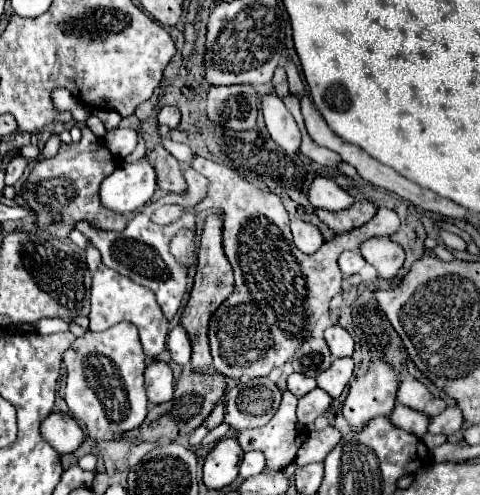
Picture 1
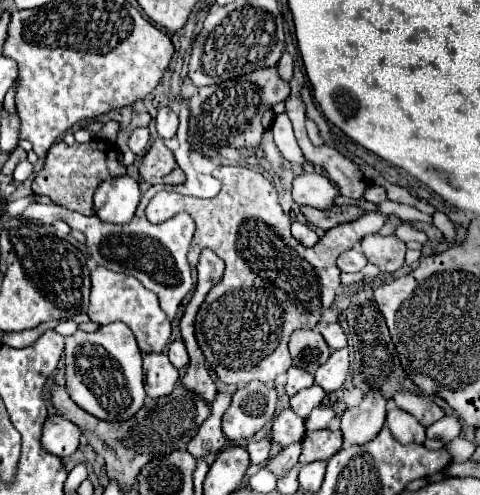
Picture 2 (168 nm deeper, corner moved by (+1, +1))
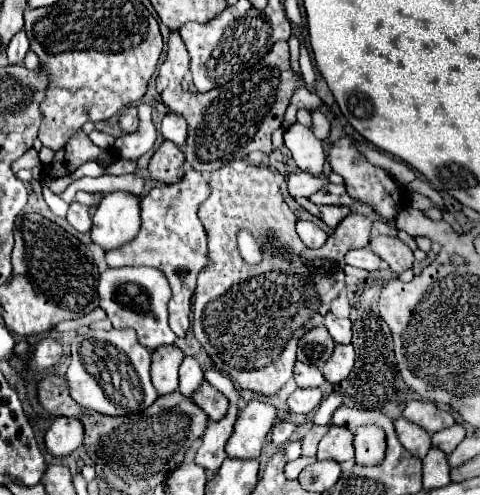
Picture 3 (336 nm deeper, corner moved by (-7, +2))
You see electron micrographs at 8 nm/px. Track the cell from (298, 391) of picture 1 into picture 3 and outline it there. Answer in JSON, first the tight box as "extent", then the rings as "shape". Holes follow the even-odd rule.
{"extent":[294,361,326,387],"shape":[[[296,361],[294,367],[294,381],[298,387],[320,387],[326,379],[322,375],[322,371],[314,365],[306,365],[302,361]]]}

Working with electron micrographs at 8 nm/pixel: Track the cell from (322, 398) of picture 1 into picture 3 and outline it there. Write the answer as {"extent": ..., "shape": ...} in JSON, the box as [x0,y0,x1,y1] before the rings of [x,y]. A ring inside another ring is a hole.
{"extent":[288,389,322,415],"shape":[[[296,389],[290,397],[288,397],[288,407],[294,413],[302,413],[308,415],[310,411],[314,411],[322,401],[322,391],[320,389]]]}

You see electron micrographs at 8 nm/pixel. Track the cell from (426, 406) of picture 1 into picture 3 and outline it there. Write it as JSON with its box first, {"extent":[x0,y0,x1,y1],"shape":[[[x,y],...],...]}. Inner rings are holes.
{"extent":[402,401,454,433],"shape":[[[410,401],[402,415],[428,433],[436,433],[454,425],[454,417],[430,401]]]}

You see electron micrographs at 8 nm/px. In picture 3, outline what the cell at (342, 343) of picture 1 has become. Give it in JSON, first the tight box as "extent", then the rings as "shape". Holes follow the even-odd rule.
{"extent":[324,313,352,343],"shape":[[[328,313],[326,319],[324,319],[324,325],[326,325],[326,329],[330,331],[330,335],[336,343],[350,343],[352,341],[352,323],[350,323],[350,319],[338,319],[332,313]]]}

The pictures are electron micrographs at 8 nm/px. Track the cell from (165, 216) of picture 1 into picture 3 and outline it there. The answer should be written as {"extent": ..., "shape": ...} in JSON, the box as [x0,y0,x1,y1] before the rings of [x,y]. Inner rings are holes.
{"extent":[192,161,372,397],"shape":[[[232,161],[212,173],[210,189],[210,197],[200,205],[198,211],[200,221],[208,233],[210,265],[198,275],[192,329],[220,373],[226,373],[240,389],[272,397],[292,377],[296,345],[300,337],[312,327],[322,325],[324,315],[330,311],[332,299],[336,299],[344,289],[344,255],[350,249],[368,247],[372,221],[364,215],[350,213],[338,223],[324,247],[308,249],[296,233],[296,216],[284,203],[280,187],[270,169],[244,165],[244,161]],[[244,227],[250,229],[256,237],[274,237],[274,243],[266,245],[264,261],[258,265],[248,265],[238,253],[236,235]]]}

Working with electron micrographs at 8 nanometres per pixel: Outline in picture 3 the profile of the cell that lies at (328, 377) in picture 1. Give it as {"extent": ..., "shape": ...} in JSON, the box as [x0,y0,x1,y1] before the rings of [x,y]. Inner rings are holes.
{"extent":[322,345,354,385],"shape":[[[336,345],[332,357],[326,361],[322,373],[326,377],[326,381],[330,381],[332,385],[338,385],[340,381],[344,381],[348,377],[348,373],[352,371],[354,365],[354,349],[352,345]]]}

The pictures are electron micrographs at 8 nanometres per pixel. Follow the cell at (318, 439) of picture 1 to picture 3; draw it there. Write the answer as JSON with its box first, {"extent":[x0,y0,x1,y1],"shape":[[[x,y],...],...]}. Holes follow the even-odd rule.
{"extent":[318,425,354,463],"shape":[[[334,425],[318,445],[318,459],[332,459],[338,463],[354,459],[352,439],[354,435],[350,429]]]}

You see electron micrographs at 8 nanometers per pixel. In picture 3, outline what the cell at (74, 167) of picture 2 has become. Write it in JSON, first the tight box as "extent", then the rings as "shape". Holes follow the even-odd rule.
{"extent":[64,131,114,169],"shape":[[[78,131],[64,147],[64,153],[66,153],[66,163],[68,163],[68,169],[78,169],[82,163],[86,161],[114,161],[114,159],[108,159],[110,153],[106,153],[104,149],[96,147],[90,137],[84,133],[84,131]]]}

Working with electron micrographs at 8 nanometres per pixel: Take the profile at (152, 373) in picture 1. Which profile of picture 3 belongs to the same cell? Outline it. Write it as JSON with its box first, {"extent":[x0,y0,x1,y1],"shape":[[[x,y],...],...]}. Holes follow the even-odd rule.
{"extent":[152,347,184,395],"shape":[[[160,347],[152,353],[152,383],[160,395],[174,393],[178,389],[178,367],[184,359],[184,353],[174,347]]]}

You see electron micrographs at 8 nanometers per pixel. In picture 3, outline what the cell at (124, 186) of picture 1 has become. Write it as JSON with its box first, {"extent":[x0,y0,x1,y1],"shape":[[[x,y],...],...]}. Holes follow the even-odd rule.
{"extent":[90,191,140,251],"shape":[[[116,191],[116,193],[108,193],[104,195],[102,203],[96,207],[94,217],[92,217],[92,229],[90,229],[90,237],[92,243],[100,245],[104,251],[122,247],[122,243],[130,243],[140,231],[140,203],[138,197],[124,193],[124,191]]]}

